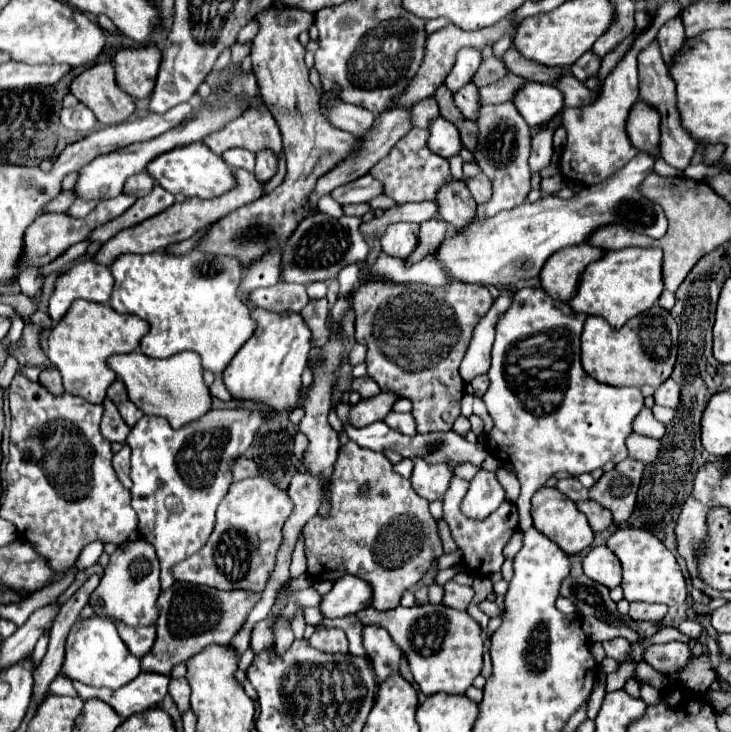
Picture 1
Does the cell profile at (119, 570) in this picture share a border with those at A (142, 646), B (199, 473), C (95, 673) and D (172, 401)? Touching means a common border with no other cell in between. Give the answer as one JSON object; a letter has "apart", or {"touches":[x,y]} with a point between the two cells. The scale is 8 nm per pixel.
{"A":{"touches":[130,626]},"B":{"touches":[157,559]},"C":{"touches":[105,619]},"D":"apart"}

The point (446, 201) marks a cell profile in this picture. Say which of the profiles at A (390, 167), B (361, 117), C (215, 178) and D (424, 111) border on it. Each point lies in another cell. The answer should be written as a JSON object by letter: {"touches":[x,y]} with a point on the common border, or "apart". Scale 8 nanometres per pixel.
{"A":{"touches":[441,188]},"B":"apart","C":"apart","D":"apart"}

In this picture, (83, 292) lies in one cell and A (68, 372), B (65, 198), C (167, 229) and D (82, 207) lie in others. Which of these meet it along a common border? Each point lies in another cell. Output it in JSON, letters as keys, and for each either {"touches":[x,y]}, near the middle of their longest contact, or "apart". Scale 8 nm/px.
{"A":{"touches":[77,300]},"B":"apart","C":{"touches":[99,262]},"D":"apart"}

